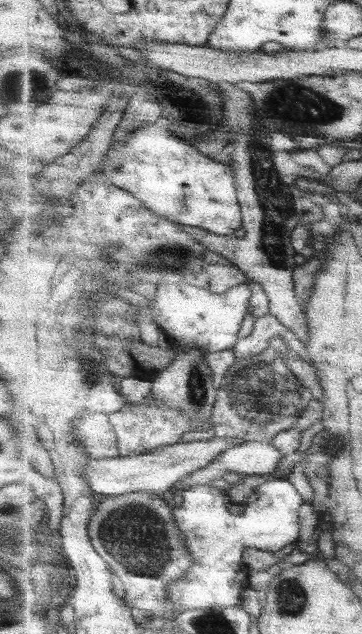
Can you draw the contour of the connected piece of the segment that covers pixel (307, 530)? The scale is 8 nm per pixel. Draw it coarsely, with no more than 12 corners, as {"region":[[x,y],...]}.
{"region":[[314,504],[301,509],[298,547],[324,560],[320,552],[322,513]]}

